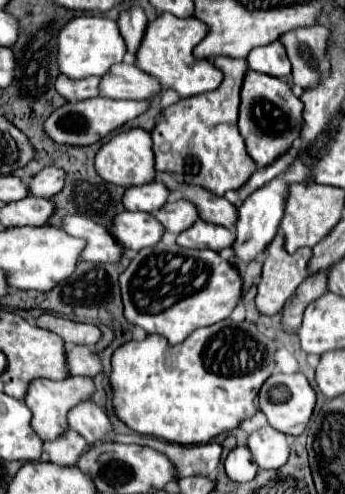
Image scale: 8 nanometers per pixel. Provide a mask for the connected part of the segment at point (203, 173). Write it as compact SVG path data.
M220 56L214 60L214 66L224 74L222 84L212 92L182 98L164 108L162 120L152 130L152 140L156 170L176 172L186 184L196 184L214 192L216 196L224 196L228 190L238 190L250 178L256 164L250 160L244 138L236 126L246 60L230 60Z

